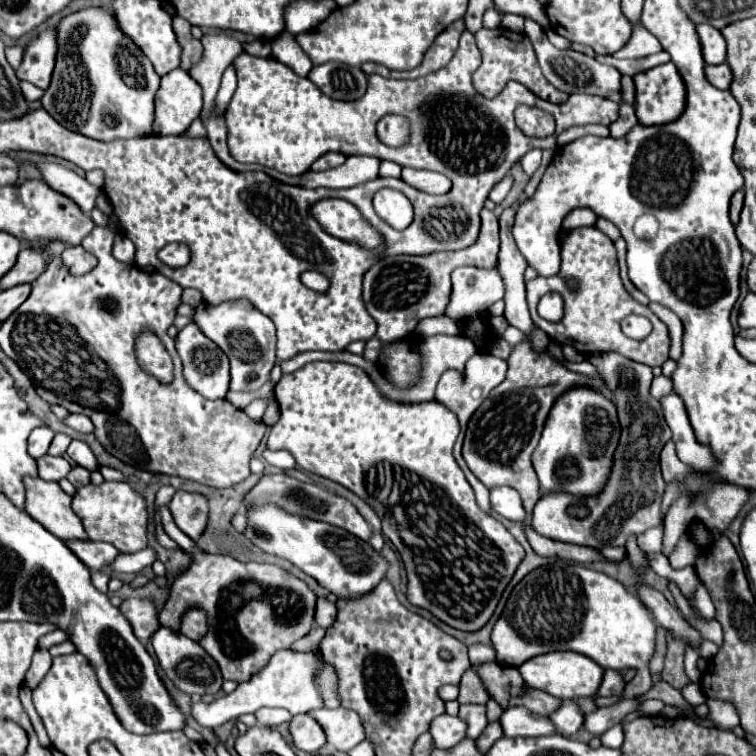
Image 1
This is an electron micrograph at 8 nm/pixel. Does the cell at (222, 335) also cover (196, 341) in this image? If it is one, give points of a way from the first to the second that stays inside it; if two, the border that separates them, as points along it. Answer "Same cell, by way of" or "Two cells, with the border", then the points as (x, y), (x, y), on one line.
Two cells, with the border (192, 322), (197, 323), (201, 331), (211, 341), (214, 341), (229, 358), (230, 390)

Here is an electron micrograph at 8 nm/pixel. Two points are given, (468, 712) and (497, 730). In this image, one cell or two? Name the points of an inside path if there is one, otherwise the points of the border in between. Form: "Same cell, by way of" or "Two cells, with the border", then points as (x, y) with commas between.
Two cells, with the border (476, 740), (479, 738), (479, 735), (483, 733), (485, 727), (487, 727), (487, 725), (490, 722)

